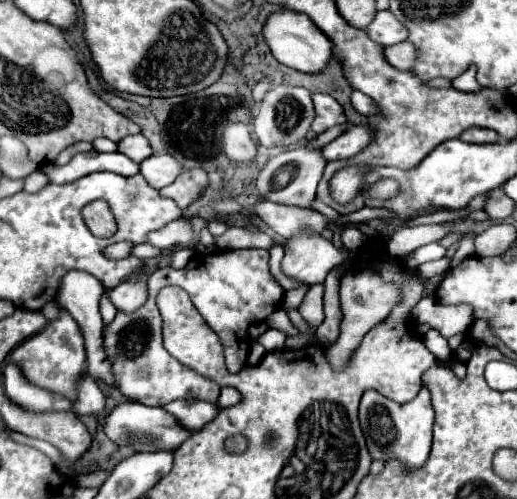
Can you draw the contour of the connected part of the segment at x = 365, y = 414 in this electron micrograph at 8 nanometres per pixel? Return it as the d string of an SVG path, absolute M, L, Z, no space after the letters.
M423 387L417 397L409 403L395 403L383 397L377 391L365 391L359 405L359 421L367 439L367 447L373 459L401 459L411 467L421 467L431 449L431 433L433 433L433 407L429 399L429 391Z

